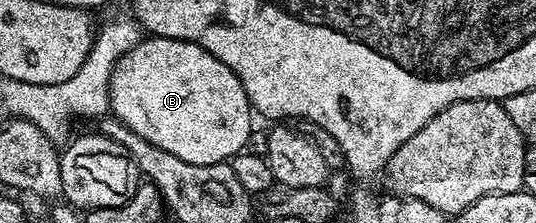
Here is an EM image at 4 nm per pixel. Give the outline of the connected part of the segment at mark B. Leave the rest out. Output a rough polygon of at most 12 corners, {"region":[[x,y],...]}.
{"region":[[155,35],[120,59],[109,107],[192,164],[246,151],[243,82]]}

